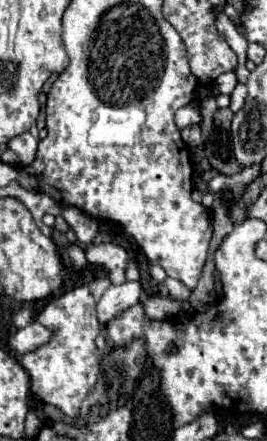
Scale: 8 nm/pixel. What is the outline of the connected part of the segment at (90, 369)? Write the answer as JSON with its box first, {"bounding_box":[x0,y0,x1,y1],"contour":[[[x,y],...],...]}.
{"bounding_box":[21,287,101,417],"contour":[[[75,287],[49,301],[37,315],[37,321],[55,333],[47,345],[21,357],[21,365],[31,375],[31,393],[43,403],[59,407],[67,417],[77,417],[83,399],[97,381],[101,355],[101,351],[95,347],[95,337],[101,333],[101,327],[97,323],[95,299],[89,287]]]}

